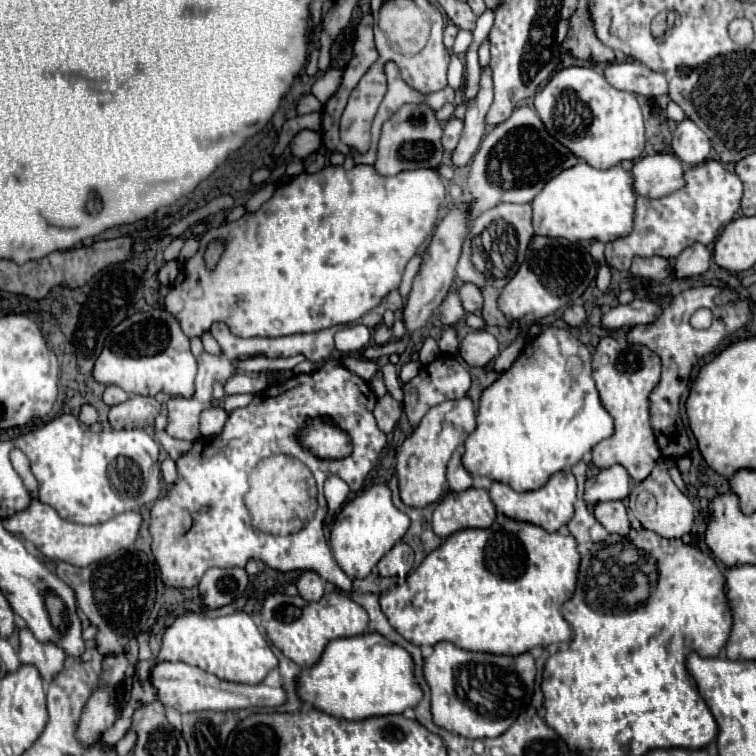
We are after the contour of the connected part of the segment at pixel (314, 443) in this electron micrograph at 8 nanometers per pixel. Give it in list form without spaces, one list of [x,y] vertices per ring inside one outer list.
[[[312,420],[312,424],[300,432],[300,440],[320,458],[340,458],[348,456],[350,452],[348,436],[344,436],[344,432],[340,432],[332,420]]]

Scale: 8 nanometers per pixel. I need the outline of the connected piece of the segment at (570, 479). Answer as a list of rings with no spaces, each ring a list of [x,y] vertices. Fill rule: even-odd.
[[[560,470],[554,476],[550,476],[550,480],[542,488],[530,490],[530,492],[516,492],[516,490],[512,490],[506,484],[492,482],[492,486],[490,486],[490,500],[494,502],[496,510],[506,514],[508,518],[536,524],[536,526],[544,528],[546,532],[556,532],[560,526],[568,524],[568,520],[574,514],[576,478],[574,478],[574,474],[570,470]]]

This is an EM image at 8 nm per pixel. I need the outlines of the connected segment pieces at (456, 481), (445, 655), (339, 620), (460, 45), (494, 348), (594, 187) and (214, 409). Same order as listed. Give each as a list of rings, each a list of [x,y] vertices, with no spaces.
[[[458,448],[452,454],[452,458],[448,462],[448,468],[446,468],[446,484],[448,484],[450,492],[462,492],[464,488],[472,486],[472,476],[466,474],[466,470],[460,462],[460,456],[462,456],[462,448]]]
[[[452,642],[436,644],[434,652],[428,658],[424,658],[422,672],[424,672],[424,678],[432,694],[430,710],[432,710],[434,724],[438,724],[440,728],[446,728],[448,732],[454,732],[454,734],[460,734],[472,740],[474,738],[496,738],[502,732],[506,732],[516,720],[516,716],[520,716],[528,708],[532,700],[534,676],[536,676],[534,658],[528,652],[520,656],[494,656],[486,652],[468,652],[468,650],[454,646]]]
[[[328,592],[318,602],[306,602],[300,596],[272,594],[264,600],[260,618],[268,640],[300,668],[314,666],[330,640],[342,636],[358,636],[364,634],[368,628],[366,610],[342,592]]]
[[[460,30],[456,36],[452,51],[456,56],[465,54],[466,50],[472,43],[472,32]]]
[[[472,330],[460,342],[460,356],[470,366],[484,368],[498,354],[498,342],[488,330]]]
[[[578,162],[576,166],[554,176],[532,200],[534,232],[540,236],[566,238],[572,242],[592,242],[592,240],[612,242],[612,240],[624,238],[624,236],[628,236],[628,232],[632,232],[634,202],[636,202],[636,194],[632,192],[632,172],[624,172],[620,166],[614,166],[608,170],[598,170],[586,162]]]
[[[208,406],[200,412],[200,434],[204,438],[208,436],[216,436],[216,432],[220,432],[220,428],[224,426],[224,420],[228,418],[226,410],[222,406]]]

